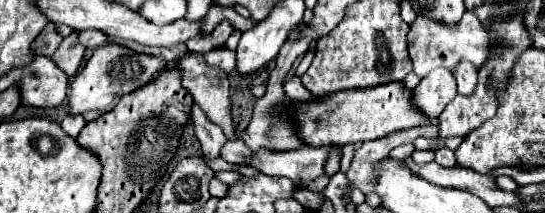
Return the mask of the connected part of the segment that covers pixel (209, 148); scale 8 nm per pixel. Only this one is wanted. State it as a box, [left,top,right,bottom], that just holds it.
[189,104,227,158]

